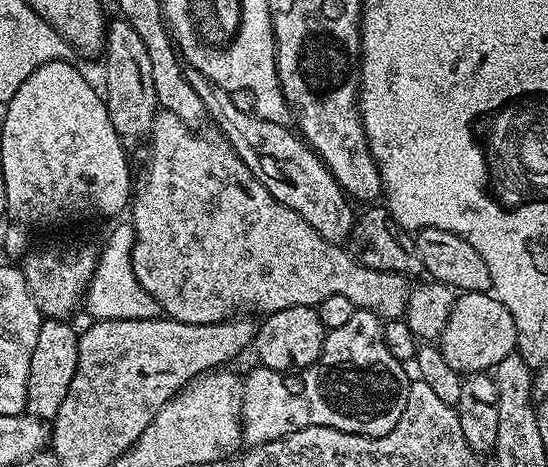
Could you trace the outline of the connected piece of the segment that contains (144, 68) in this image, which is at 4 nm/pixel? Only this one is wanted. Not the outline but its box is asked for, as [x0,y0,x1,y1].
[105,18,157,141]

